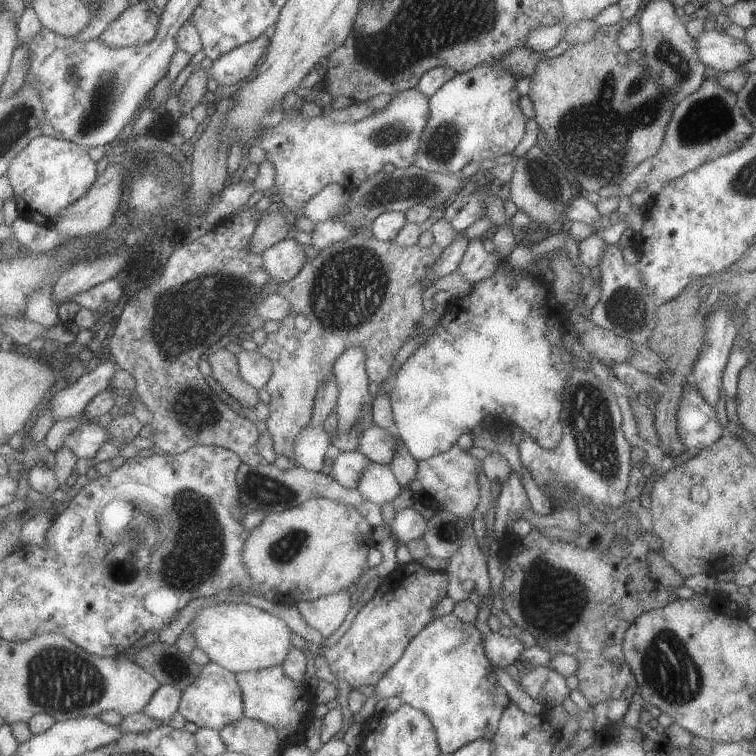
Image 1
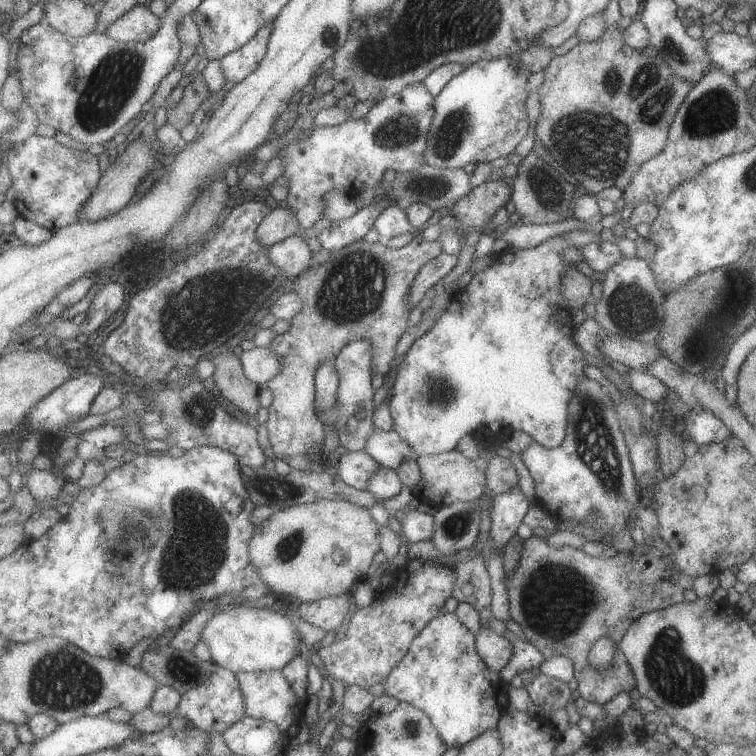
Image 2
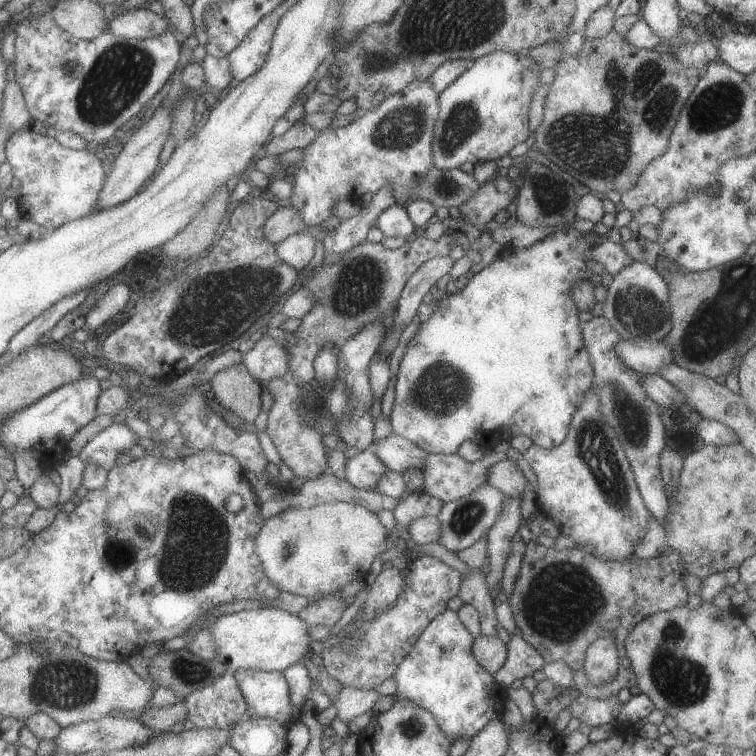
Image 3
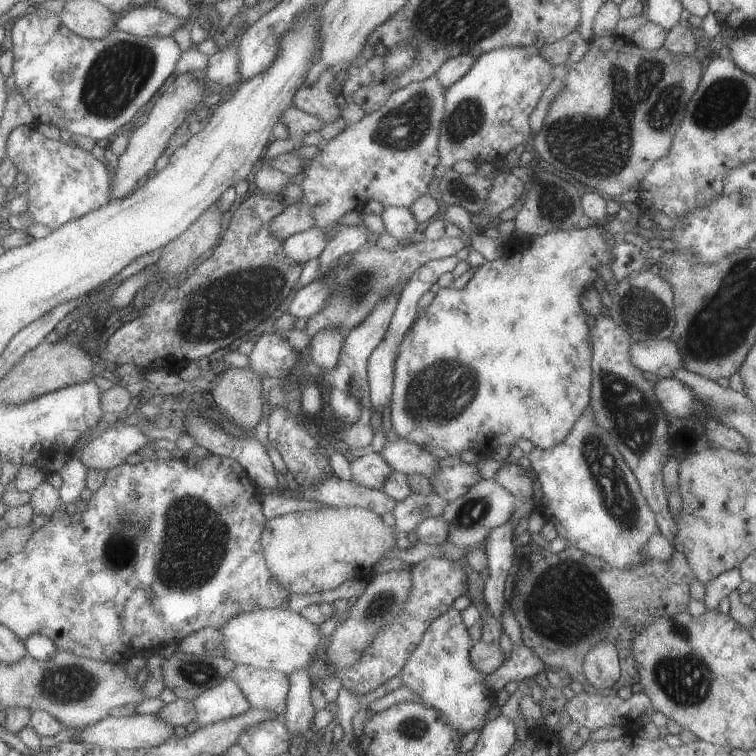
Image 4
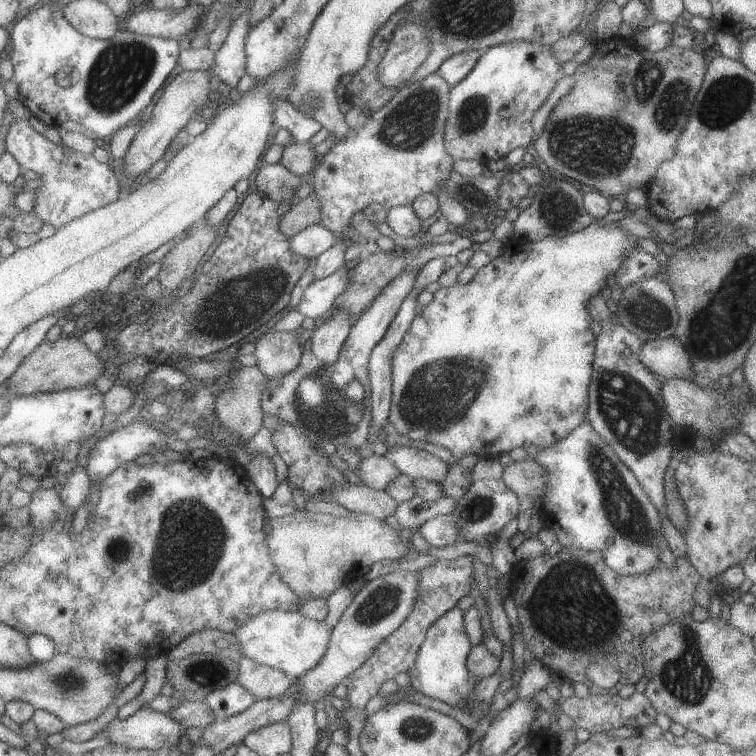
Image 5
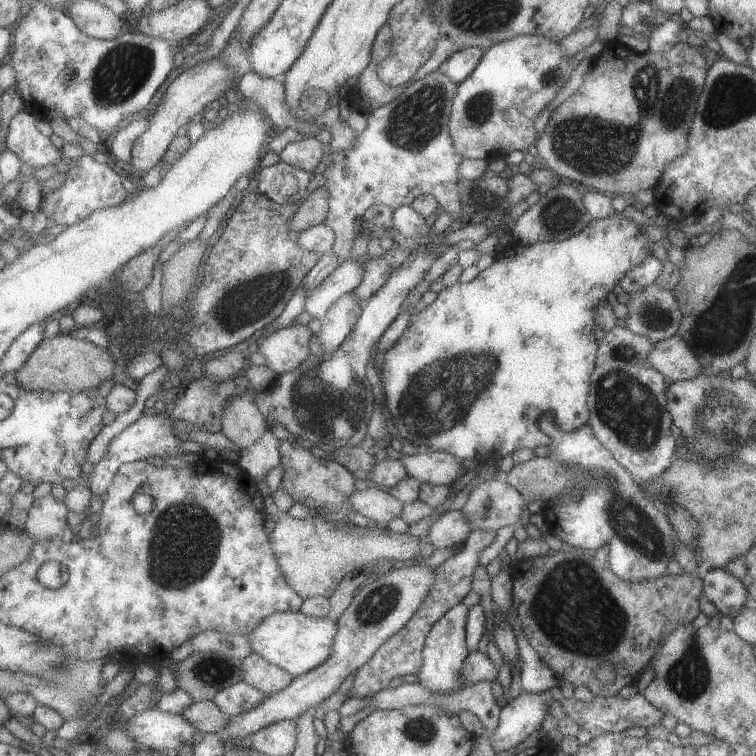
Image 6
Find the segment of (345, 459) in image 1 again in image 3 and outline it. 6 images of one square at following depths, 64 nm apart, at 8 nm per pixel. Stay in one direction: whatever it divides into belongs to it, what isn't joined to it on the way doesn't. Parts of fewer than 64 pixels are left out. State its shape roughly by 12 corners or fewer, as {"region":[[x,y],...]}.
{"region":[[371,449],[346,459],[345,478],[360,489],[377,489],[390,471]]}

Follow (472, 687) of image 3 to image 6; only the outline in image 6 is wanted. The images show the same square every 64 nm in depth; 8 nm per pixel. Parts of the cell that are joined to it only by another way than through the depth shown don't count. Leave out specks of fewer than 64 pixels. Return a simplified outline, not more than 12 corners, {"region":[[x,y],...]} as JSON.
{"region":[[465,603],[431,629],[419,683],[434,691],[466,687]]}

